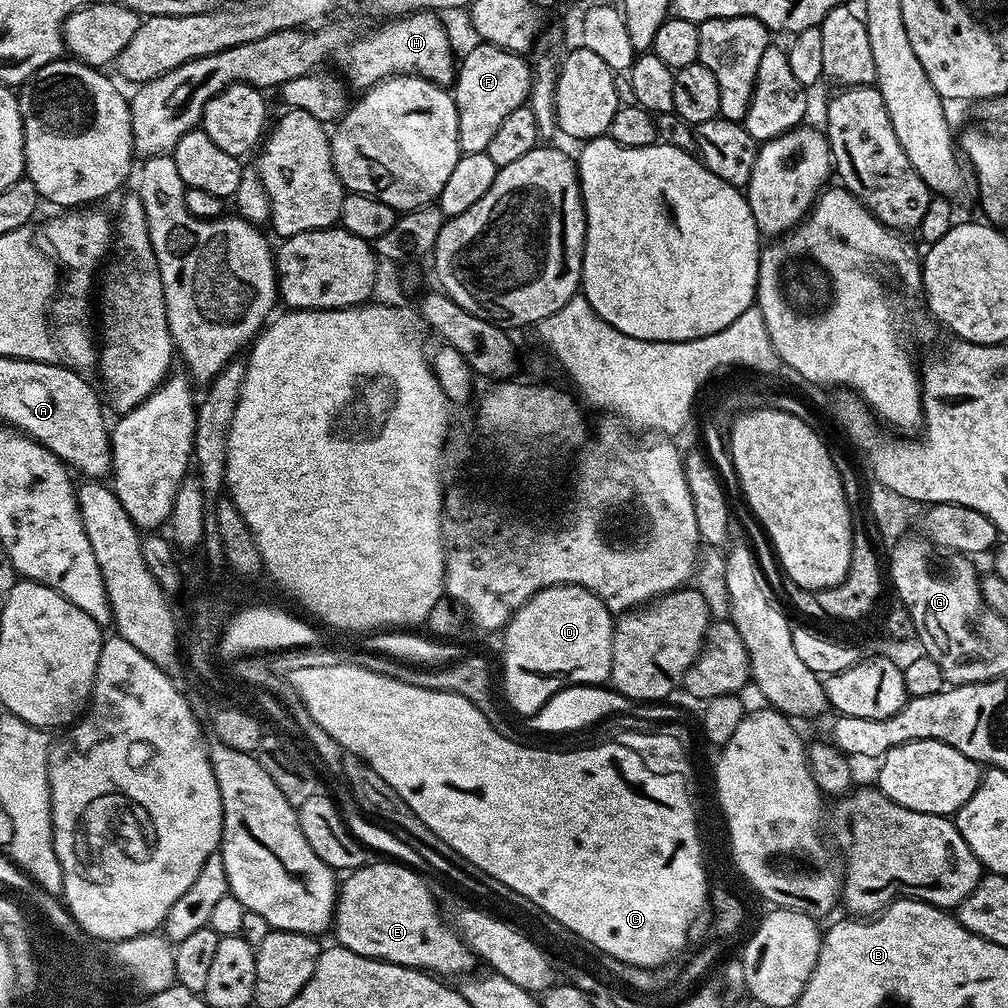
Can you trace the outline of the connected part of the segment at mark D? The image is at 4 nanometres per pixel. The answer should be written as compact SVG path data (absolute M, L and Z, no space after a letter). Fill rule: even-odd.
M555 584L538 590L520 611L508 619L504 635L504 696L520 716L536 715L555 692L577 684L600 686L612 675L612 629L614 613L590 590L577 584Z

